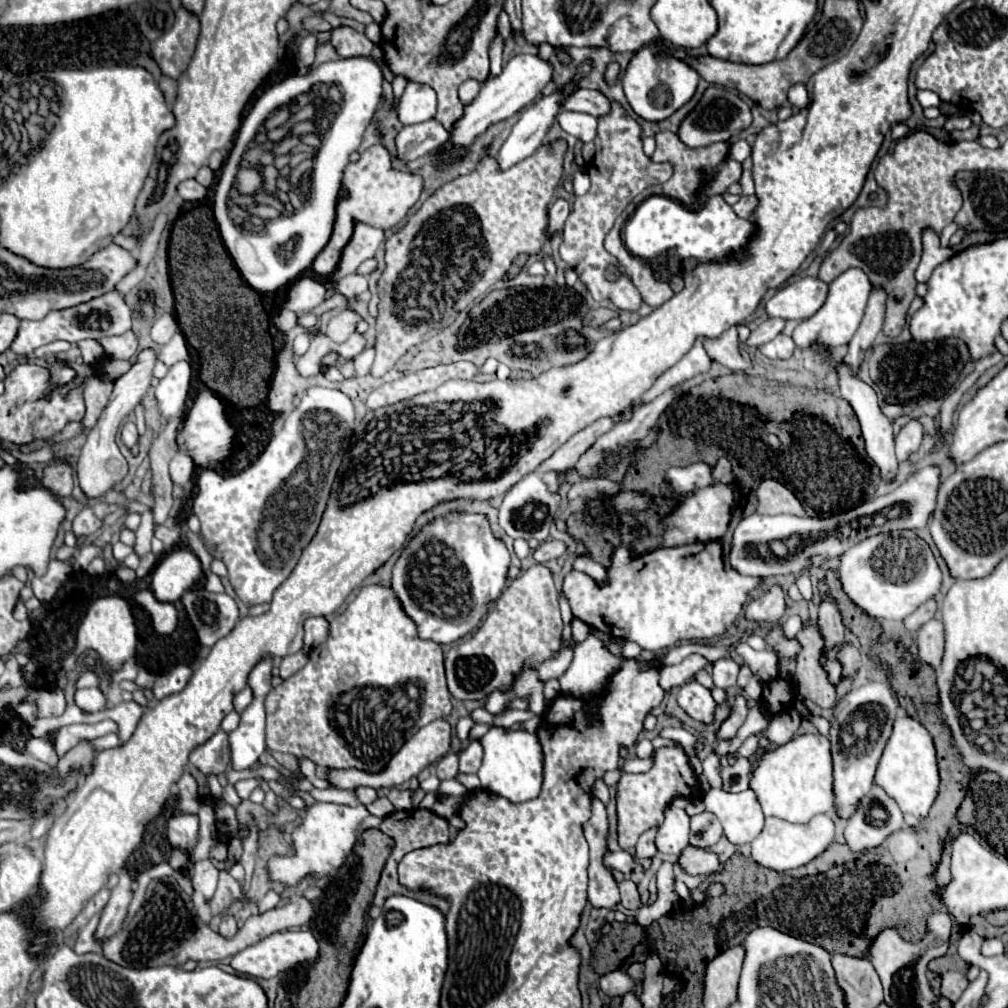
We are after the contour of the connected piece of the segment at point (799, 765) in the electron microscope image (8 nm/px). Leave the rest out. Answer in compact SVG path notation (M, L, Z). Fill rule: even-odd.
M820 733L798 735L796 739L776 749L764 751L752 771L750 789L756 793L756 799L766 817L770 815L790 823L808 823L812 815L832 811L832 757L828 737Z

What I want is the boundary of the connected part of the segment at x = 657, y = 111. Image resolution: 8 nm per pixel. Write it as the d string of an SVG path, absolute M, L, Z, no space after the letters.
M662 41L646 43L642 49L638 49L622 75L622 87L630 107L636 111L636 115L640 115L646 121L662 121L670 117L694 95L696 85L696 69L672 55L672 49L668 49Z

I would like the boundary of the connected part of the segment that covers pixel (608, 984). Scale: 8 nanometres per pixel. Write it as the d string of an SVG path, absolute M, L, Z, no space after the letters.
M620 969L602 975L602 977L600 977L600 989L602 989L608 997L618 997L618 995L624 995L624 993L632 991L640 998L643 991L642 981L630 979L630 977Z

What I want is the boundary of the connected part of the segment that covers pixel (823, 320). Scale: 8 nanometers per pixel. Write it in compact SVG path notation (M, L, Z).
M848 269L844 273L840 273L830 285L828 285L828 297L824 301L824 305L808 319L804 319L802 323L798 323L798 327L794 329L794 343L800 347L800 349L808 349L808 345L812 341L820 341L822 345L826 345L828 349L834 349L834 347L840 347L840 345L846 345L852 335L856 333L858 325L860 325L860 319L864 315L864 307L866 307L866 301L868 301L868 295L870 295L870 279L868 275L862 271L862 269Z

